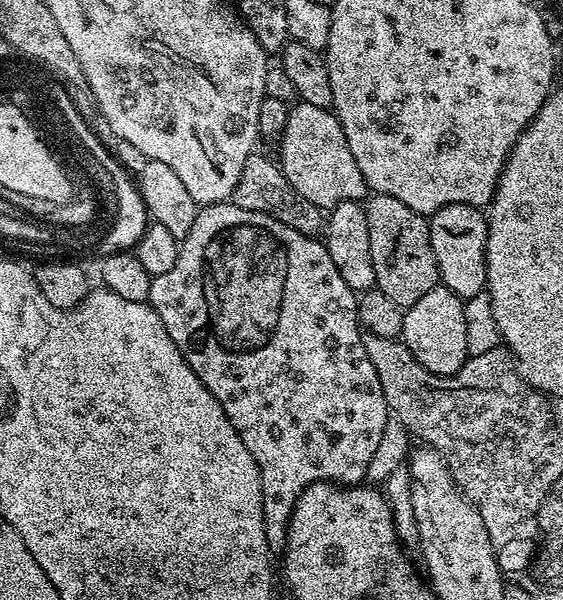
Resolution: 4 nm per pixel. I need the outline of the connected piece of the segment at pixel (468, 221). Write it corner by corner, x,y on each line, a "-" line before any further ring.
454,203
442,207
428,217
430,247
434,247
434,259
440,272
439,284
445,285
454,295
467,299
485,292
488,284
486,275
486,235
488,222
485,214
475,205

